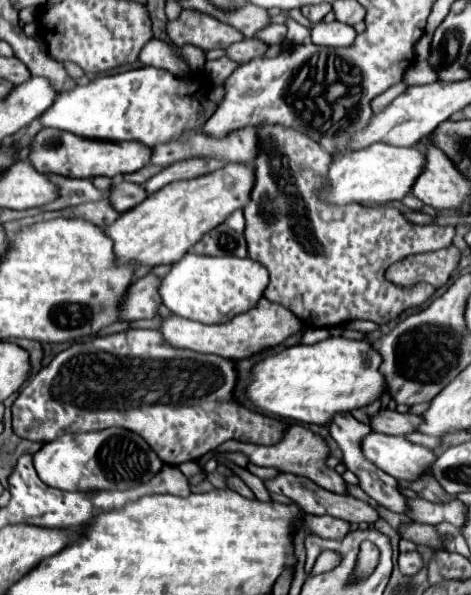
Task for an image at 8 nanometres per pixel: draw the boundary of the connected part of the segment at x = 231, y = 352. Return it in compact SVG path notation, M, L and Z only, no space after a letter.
M262 299L258 303L258 307L254 307L252 311L246 311L242 315L236 315L228 323L202 325L202 323L172 315L172 317L164 319L164 323L160 327L160 331L164 333L168 343L172 343L176 347L192 349L198 353L212 353L212 355L220 355L220 357L228 357L228 359L246 359L246 357L258 355L264 349L284 343L288 337L300 333L302 329L304 329L304 323L290 309L270 303L268 299Z

